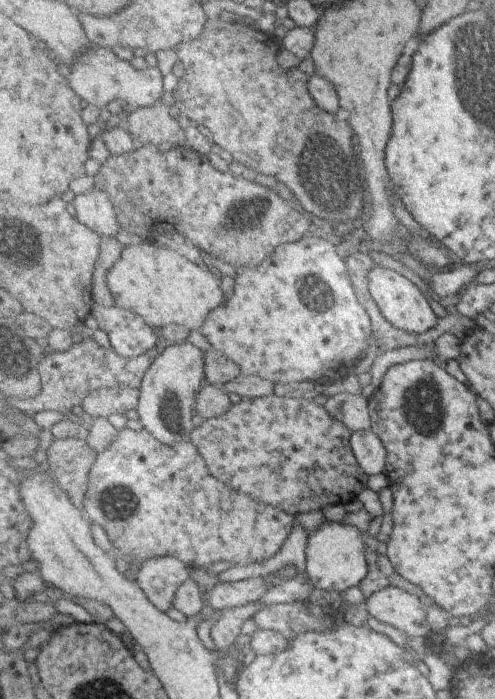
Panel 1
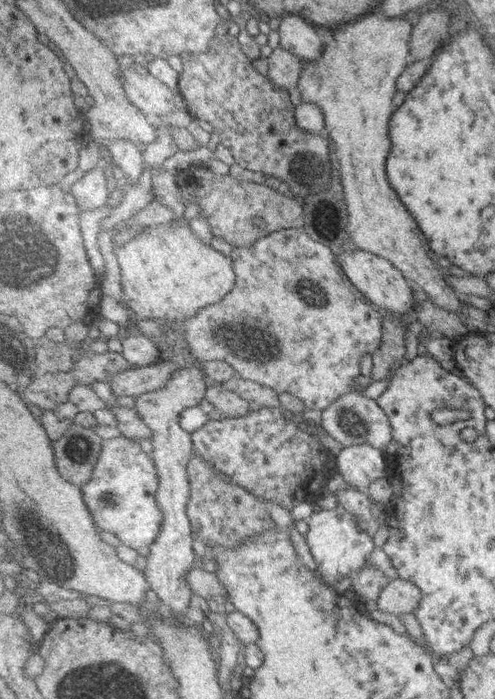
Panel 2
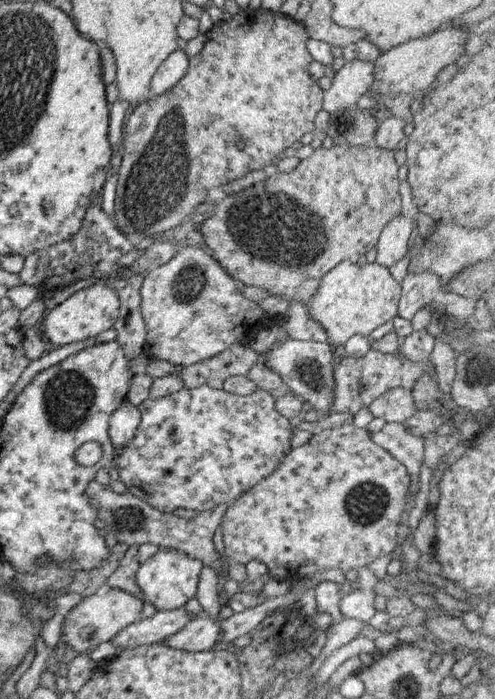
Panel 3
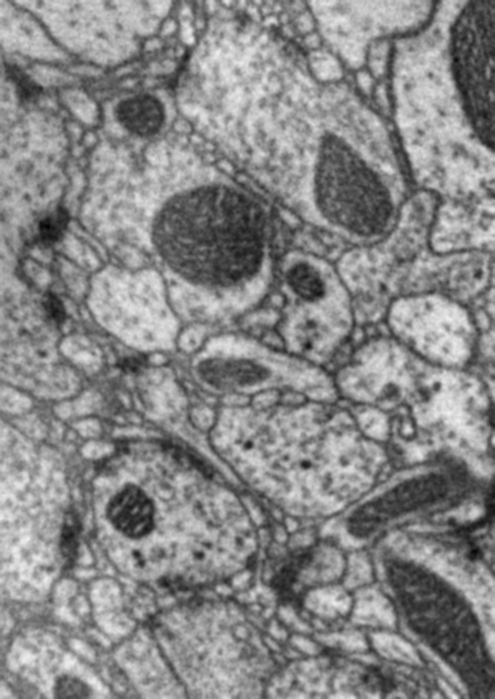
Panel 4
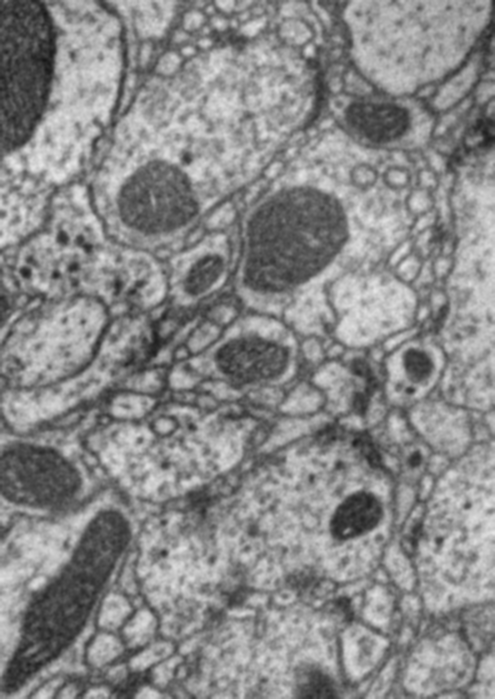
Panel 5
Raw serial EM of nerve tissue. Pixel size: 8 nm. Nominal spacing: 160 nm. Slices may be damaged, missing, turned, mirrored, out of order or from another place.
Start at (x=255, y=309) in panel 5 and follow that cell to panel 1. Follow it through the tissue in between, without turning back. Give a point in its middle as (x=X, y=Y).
(x=174, y=191)

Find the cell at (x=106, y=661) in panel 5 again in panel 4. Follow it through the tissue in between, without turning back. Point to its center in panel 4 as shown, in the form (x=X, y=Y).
(x=354, y=640)

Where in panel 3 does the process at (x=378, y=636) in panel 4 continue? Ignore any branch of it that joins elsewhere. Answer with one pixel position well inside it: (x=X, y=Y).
(x=150, y=631)

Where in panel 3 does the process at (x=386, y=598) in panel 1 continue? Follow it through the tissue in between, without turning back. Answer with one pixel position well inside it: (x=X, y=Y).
(x=97, y=618)

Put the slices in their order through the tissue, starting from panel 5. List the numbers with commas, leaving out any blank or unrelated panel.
5, 4, 3, 1, 2

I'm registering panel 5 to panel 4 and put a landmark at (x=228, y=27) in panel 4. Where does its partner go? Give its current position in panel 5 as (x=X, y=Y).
(x=267, y=29)

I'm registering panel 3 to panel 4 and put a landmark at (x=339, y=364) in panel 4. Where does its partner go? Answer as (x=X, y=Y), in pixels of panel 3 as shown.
(x=162, y=355)

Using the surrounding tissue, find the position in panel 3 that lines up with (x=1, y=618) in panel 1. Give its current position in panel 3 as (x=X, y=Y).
(x=484, y=629)

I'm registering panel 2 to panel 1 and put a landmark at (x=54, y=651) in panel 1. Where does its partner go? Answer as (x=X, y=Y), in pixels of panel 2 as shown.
(x=48, y=648)

